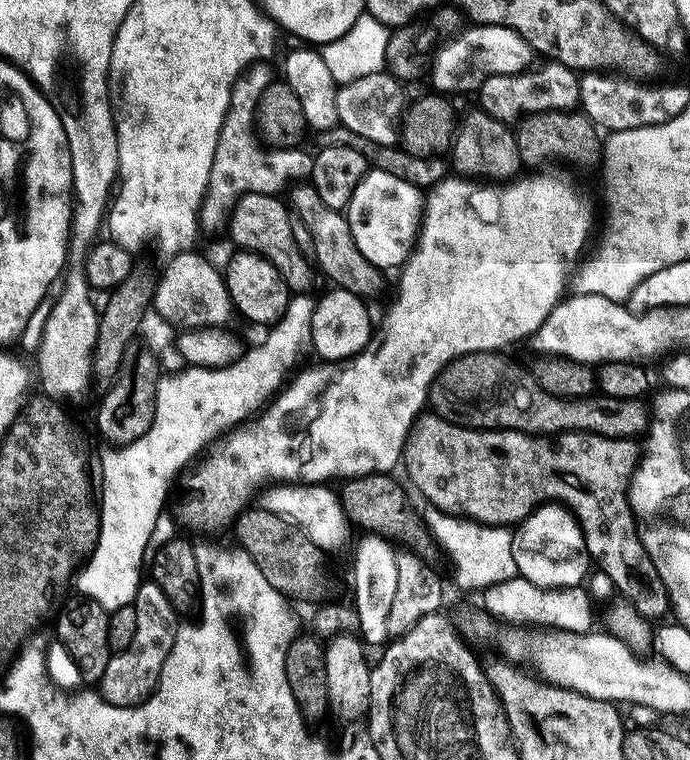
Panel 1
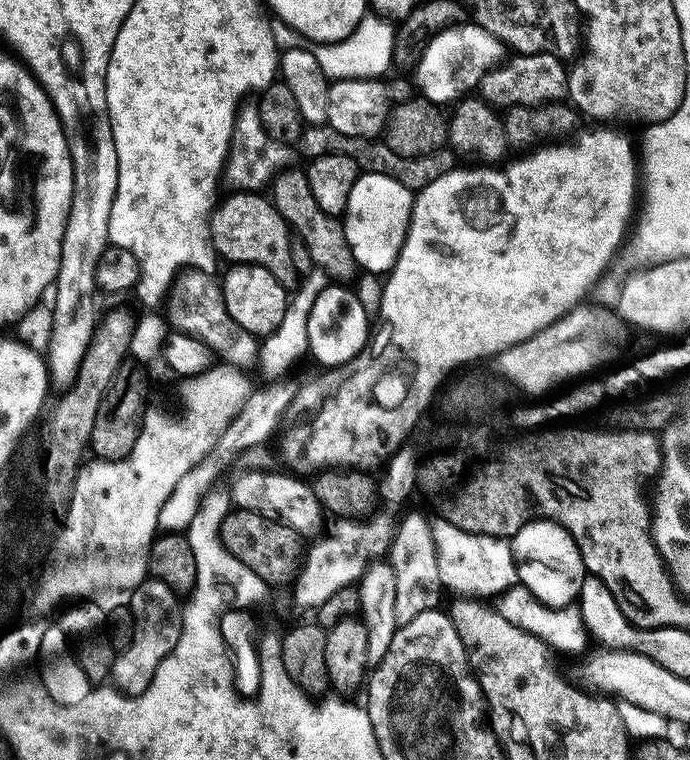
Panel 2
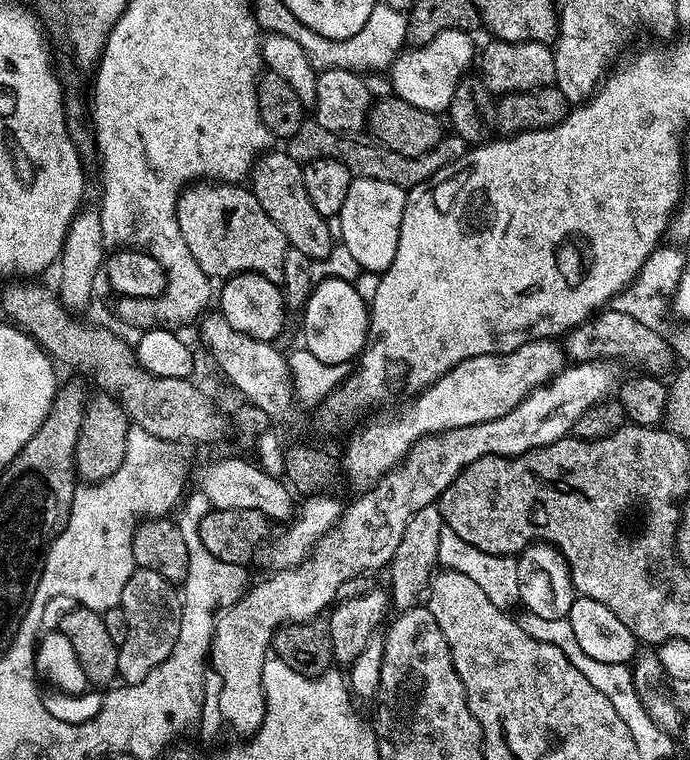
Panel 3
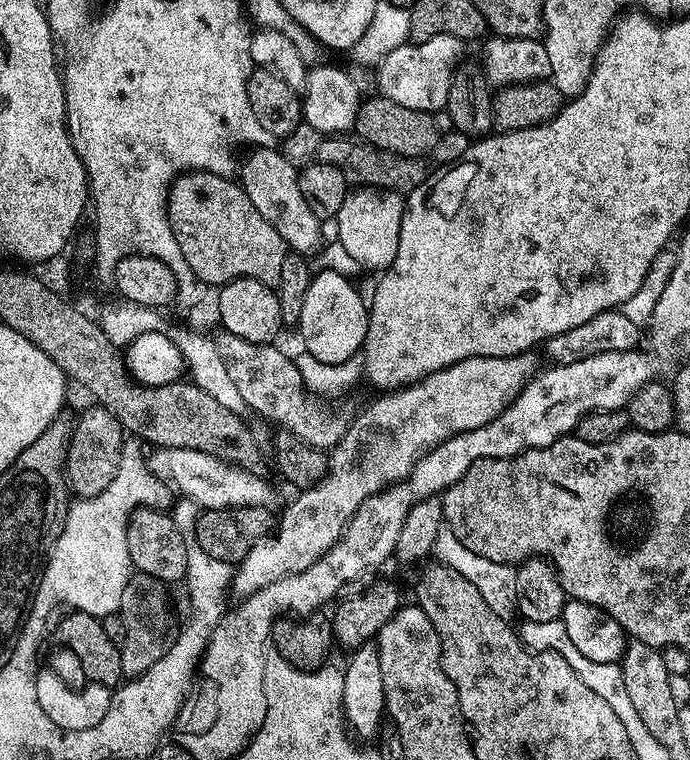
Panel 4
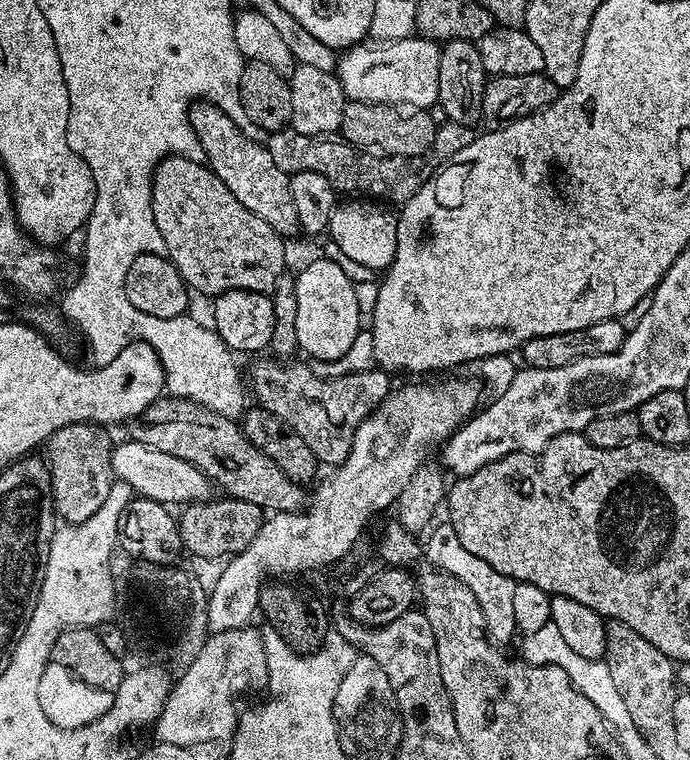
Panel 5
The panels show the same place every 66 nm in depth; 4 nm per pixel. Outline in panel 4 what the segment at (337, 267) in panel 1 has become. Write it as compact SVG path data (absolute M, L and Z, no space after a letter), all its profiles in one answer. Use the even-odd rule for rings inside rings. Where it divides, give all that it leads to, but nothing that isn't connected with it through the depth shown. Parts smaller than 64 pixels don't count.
M253 147L252 152L244 160L244 165L238 168L238 183L243 188L246 198L254 202L254 210L270 222L282 234L284 243L293 253L308 252L320 240L322 222L306 206L306 198L302 198L302 189L298 187L300 173L297 165L284 157L283 151L276 148ZM240 172L240 176L239 176Z

